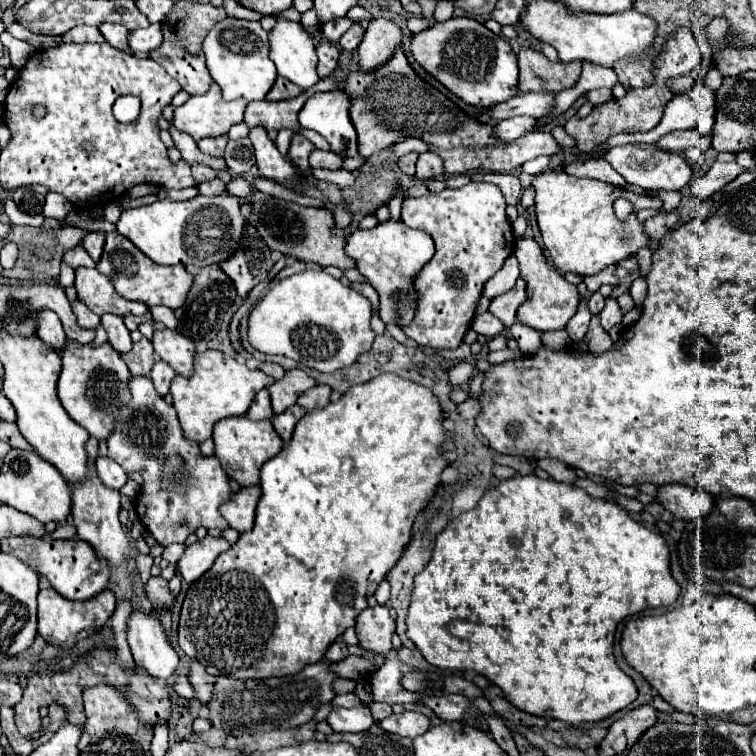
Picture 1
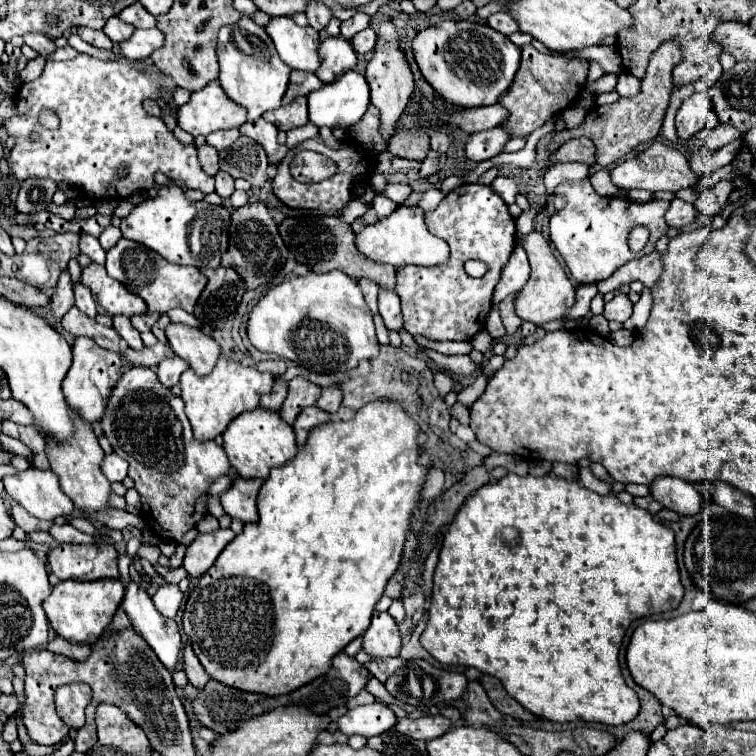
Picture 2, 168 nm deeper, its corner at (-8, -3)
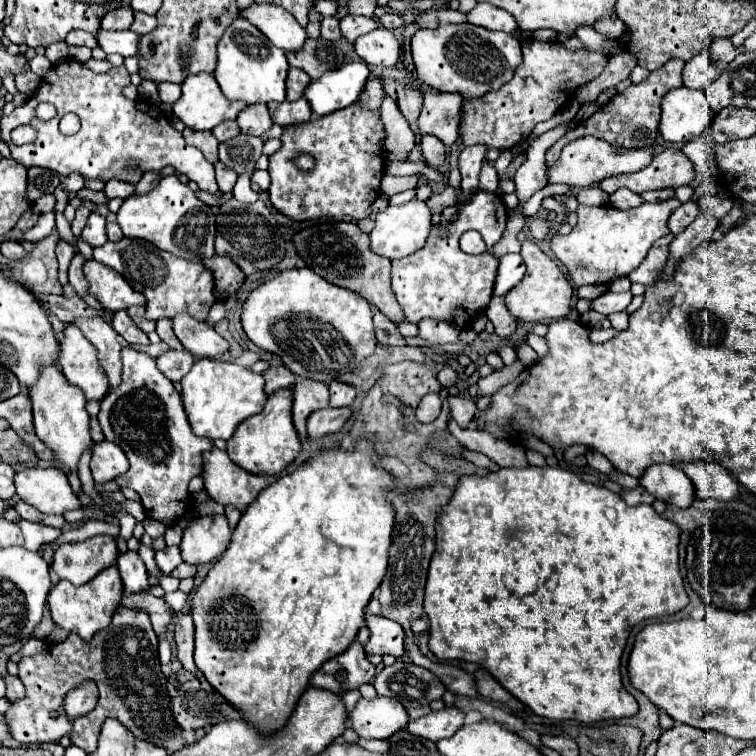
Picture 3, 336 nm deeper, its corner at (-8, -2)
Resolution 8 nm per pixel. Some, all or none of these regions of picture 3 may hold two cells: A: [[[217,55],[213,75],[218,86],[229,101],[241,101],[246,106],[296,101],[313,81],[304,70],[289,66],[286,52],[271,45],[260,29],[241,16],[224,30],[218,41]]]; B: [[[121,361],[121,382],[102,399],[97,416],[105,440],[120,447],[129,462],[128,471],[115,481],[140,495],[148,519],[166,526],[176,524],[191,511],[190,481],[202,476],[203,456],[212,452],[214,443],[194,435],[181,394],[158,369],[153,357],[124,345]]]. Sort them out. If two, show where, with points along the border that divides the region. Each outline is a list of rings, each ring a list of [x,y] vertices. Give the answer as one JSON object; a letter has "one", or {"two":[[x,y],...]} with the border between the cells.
{"A":{"two":[[289,66],[284,82],[286,99]]},"B":"one"}

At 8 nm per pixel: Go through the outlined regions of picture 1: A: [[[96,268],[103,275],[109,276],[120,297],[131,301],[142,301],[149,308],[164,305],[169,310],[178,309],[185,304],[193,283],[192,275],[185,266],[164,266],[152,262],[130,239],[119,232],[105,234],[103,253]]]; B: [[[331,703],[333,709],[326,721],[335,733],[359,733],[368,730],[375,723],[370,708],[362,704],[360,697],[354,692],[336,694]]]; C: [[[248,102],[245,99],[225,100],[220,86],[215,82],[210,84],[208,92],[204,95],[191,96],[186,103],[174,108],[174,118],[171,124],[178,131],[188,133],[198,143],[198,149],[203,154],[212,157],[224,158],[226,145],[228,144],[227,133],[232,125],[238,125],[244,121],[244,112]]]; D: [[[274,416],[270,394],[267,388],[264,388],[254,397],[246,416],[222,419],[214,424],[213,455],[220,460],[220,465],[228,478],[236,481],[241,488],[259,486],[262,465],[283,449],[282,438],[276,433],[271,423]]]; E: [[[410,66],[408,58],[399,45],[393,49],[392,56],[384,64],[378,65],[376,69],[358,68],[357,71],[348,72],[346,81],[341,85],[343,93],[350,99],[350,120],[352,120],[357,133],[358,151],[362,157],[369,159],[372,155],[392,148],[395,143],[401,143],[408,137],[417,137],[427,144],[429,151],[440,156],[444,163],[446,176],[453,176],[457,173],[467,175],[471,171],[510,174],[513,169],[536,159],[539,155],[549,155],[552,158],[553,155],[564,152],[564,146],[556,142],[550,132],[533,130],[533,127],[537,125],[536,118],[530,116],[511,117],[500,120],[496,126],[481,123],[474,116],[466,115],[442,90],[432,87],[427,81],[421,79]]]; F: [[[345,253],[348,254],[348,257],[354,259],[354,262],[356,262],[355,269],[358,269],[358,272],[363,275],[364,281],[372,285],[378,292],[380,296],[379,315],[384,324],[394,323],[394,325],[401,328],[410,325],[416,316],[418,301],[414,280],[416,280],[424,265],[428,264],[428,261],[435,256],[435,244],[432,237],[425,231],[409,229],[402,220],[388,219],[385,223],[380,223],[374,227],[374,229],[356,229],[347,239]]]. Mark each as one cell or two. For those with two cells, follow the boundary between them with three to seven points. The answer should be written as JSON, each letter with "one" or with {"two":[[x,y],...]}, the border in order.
{"A":"one","B":{"two":[[361,704],[350,707],[333,706]]},"C":{"two":[[225,135],[207,136],[197,142]]},"D":{"two":[[244,416],[252,420],[270,420]]},"E":{"two":[[495,126],[494,133],[504,140],[514,140],[526,131],[532,130]]},"F":"one"}

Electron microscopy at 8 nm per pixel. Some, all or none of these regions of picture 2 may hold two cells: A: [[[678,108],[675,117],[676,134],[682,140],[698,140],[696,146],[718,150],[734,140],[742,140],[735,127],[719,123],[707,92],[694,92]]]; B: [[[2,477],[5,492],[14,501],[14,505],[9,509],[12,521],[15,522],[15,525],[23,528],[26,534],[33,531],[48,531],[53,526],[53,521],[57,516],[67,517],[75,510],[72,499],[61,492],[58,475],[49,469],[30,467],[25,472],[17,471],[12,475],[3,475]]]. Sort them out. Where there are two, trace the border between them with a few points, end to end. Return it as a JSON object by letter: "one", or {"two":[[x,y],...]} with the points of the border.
{"A":{"two":[[718,122],[712,128],[700,129],[693,138]]},"B":{"two":[[14,503],[19,503],[28,512],[40,519],[52,521]]}}

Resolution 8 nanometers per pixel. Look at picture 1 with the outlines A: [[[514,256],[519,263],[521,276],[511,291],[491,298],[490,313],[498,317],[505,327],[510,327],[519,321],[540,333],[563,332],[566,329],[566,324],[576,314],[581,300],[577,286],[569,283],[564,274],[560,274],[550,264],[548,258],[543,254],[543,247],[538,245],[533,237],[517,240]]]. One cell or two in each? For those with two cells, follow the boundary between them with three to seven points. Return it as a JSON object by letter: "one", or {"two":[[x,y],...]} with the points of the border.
{"A":{"two":[[521,275],[525,281],[526,297],[515,314],[518,320]]}}

